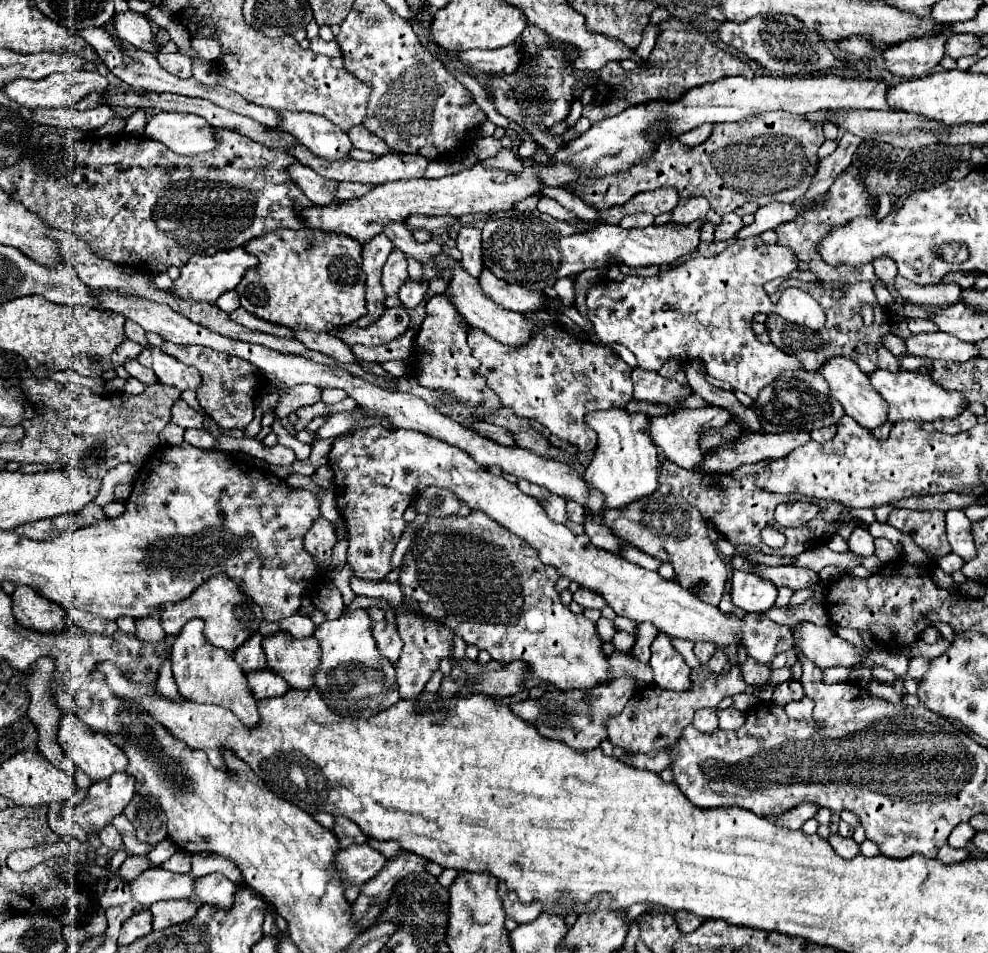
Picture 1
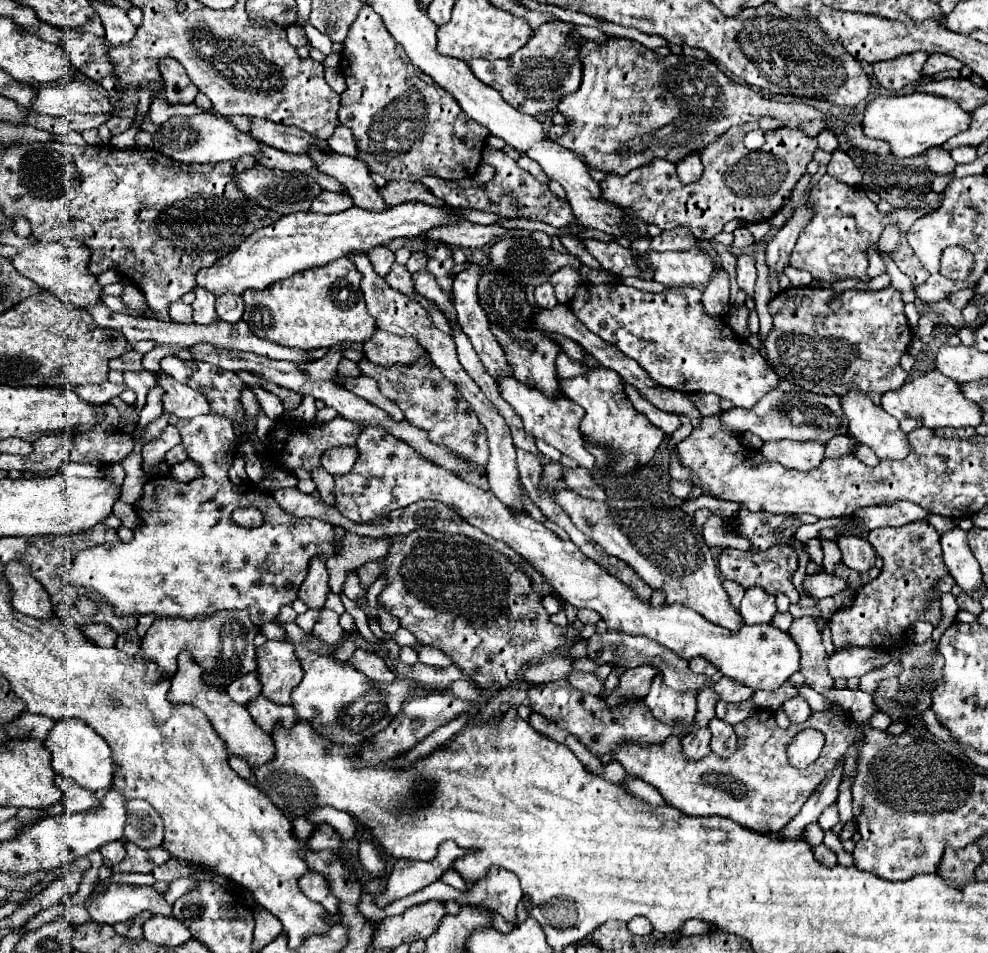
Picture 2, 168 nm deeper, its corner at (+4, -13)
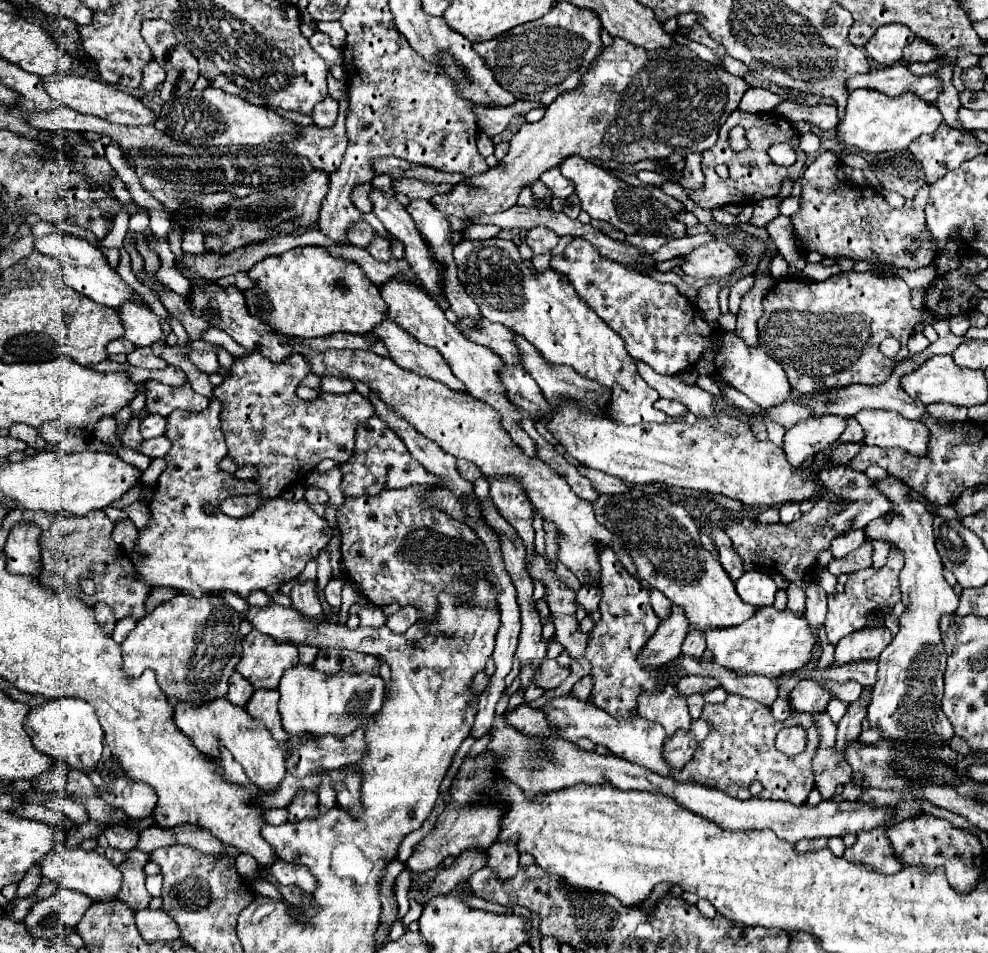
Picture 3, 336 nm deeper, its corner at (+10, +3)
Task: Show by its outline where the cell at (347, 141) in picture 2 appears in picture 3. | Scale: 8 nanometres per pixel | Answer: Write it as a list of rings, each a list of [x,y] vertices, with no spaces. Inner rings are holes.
[[[324,98],[312,112],[312,120],[320,128],[332,128],[338,118],[338,102],[332,98]]]

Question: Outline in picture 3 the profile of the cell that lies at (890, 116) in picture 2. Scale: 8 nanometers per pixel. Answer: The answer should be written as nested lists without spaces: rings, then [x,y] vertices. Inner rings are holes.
[[[854,90],[846,104],[846,114],[842,124],[838,124],[838,138],[846,146],[856,146],[866,152],[888,152],[906,150],[908,144],[922,136],[932,134],[942,124],[942,114],[938,106],[922,100],[914,92],[904,92],[902,96],[886,96],[878,90]]]

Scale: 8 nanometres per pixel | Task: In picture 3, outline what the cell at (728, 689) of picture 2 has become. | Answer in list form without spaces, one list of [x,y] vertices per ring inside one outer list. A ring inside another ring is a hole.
[[[684,676],[682,680],[678,680],[678,692],[682,692],[682,696],[700,694],[700,692],[704,694],[718,686],[720,686],[720,682],[710,676]]]

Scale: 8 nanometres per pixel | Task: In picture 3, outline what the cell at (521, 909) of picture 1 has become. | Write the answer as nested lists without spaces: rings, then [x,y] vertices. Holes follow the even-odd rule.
[[[514,840],[494,842],[486,852],[486,866],[492,868],[500,880],[510,880],[518,872],[518,850]]]

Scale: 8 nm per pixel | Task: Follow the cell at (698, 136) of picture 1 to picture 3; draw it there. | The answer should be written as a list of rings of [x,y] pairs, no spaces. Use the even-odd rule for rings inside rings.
[[[698,152],[686,154],[684,170],[682,170],[682,176],[680,176],[680,182],[678,182],[682,188],[700,188],[702,186],[700,160],[702,160],[702,156]]]

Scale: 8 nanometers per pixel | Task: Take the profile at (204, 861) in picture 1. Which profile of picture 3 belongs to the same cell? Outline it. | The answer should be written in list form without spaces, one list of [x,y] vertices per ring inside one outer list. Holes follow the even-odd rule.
[[[162,874],[146,876],[146,890],[150,892],[150,896],[160,896],[162,894]]]

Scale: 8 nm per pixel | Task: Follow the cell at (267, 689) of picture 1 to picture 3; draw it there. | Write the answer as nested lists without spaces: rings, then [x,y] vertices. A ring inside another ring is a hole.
[[[254,690],[252,698],[246,704],[246,710],[250,716],[262,720],[264,726],[270,730],[270,734],[278,742],[286,742],[288,734],[282,728],[282,720],[280,720],[280,712],[278,712],[278,700],[280,700],[280,694],[276,690]]]

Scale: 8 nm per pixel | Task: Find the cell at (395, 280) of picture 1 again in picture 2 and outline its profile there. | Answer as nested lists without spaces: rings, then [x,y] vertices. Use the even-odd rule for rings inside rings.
[[[388,246],[384,248],[372,248],[372,252],[368,252],[368,260],[372,262],[374,270],[380,274],[380,276],[386,276],[390,272],[390,266],[394,264],[394,254]]]

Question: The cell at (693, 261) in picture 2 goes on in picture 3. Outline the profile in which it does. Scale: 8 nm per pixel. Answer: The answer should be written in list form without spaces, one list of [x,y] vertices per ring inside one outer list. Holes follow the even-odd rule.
[[[710,240],[690,254],[684,256],[684,262],[680,264],[682,272],[694,278],[716,278],[716,280],[728,280],[734,268],[742,266],[740,254],[720,240]]]

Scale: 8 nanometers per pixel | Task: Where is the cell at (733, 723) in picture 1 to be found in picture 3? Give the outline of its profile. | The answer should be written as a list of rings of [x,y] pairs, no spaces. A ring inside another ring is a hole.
[[[698,718],[698,720],[694,720],[694,722],[692,722],[692,728],[690,728],[690,730],[694,732],[696,740],[698,740],[698,742],[702,742],[702,740],[708,736],[710,728],[712,728],[712,726],[710,726],[710,724],[706,724],[706,720],[704,720],[704,718]]]

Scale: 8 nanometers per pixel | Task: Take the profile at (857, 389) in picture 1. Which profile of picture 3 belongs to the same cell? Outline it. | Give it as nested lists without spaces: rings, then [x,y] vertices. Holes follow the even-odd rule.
[[[860,410],[854,418],[864,428],[864,444],[902,448],[916,456],[926,454],[930,434],[922,422],[906,420],[890,410]]]

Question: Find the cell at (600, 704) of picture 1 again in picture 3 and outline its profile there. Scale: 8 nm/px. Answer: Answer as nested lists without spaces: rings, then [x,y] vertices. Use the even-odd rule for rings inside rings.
[[[672,606],[672,612],[666,620],[660,622],[656,634],[646,642],[638,654],[638,662],[644,668],[658,668],[674,660],[680,654],[680,646],[686,638],[686,616],[682,608]]]

